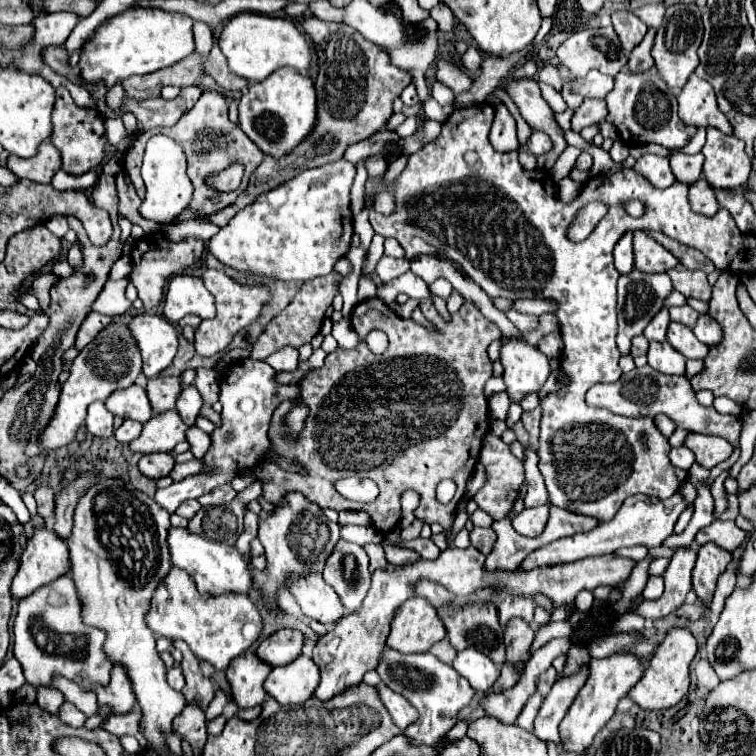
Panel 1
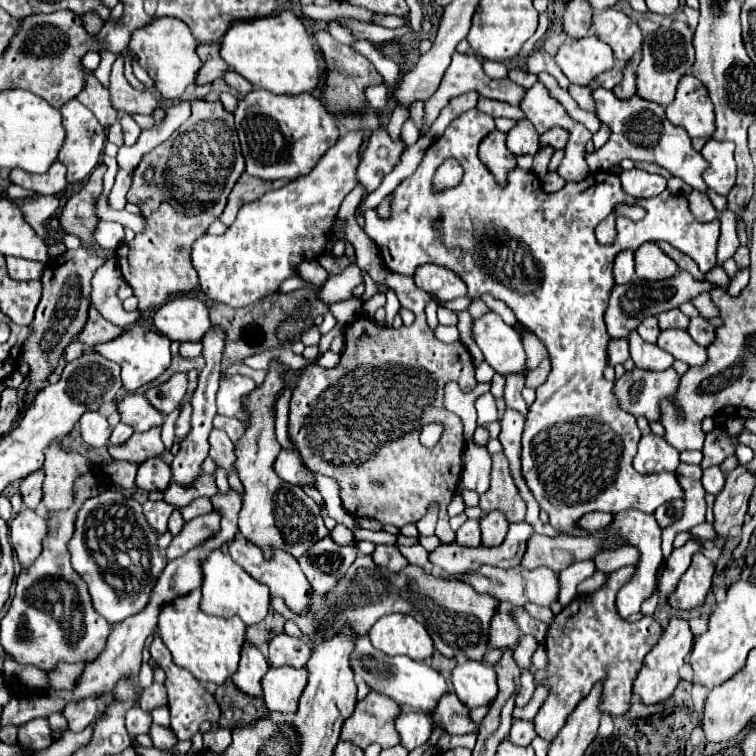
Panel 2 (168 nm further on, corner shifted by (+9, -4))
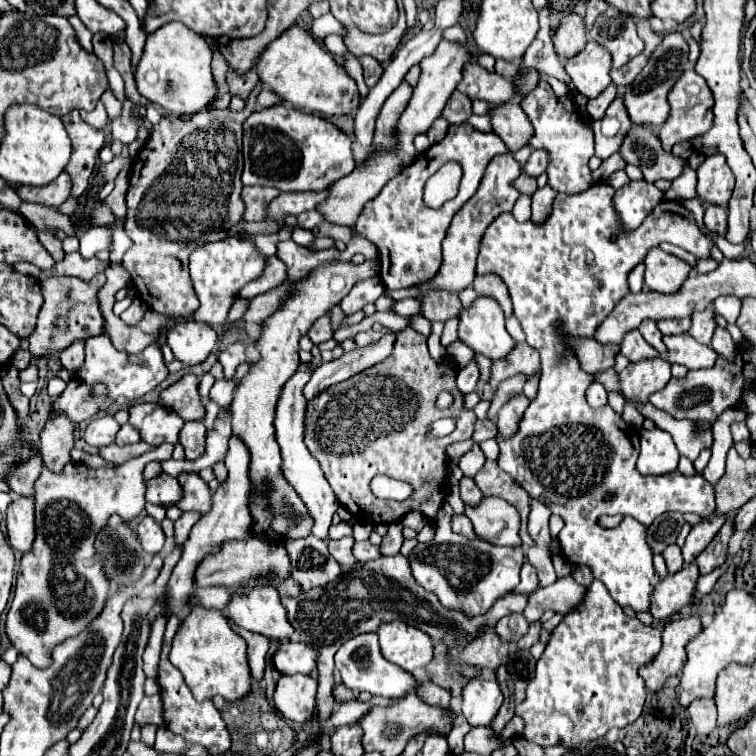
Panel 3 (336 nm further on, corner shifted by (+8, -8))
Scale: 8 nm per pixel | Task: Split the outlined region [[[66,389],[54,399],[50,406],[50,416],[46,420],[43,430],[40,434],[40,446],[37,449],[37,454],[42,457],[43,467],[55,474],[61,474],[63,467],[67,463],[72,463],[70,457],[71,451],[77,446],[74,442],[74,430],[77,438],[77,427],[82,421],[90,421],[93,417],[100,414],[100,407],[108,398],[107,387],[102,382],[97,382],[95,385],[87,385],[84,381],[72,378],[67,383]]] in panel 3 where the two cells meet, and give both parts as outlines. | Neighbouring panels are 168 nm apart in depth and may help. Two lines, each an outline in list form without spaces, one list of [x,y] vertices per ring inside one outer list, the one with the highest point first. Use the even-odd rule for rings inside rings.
[[[75,376],[67,385],[51,403],[50,416],[66,416],[78,427],[82,421],[90,421],[100,414],[100,407],[108,398],[107,387],[102,382],[87,385]]]
[[[53,415],[46,420],[37,449],[37,454],[42,457],[43,467],[61,474],[63,467],[72,463],[70,452],[77,446],[74,442],[74,430],[77,438],[77,426],[66,416]]]

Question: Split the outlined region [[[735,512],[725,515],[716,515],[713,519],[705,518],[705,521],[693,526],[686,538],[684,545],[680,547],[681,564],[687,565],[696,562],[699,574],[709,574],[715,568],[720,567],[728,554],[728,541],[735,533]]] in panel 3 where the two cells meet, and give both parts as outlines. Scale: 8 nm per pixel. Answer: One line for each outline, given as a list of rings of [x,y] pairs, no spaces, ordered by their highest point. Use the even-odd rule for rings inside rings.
[[[735,512],[725,514],[724,525],[712,542],[706,546],[706,549],[696,557],[696,564],[699,568],[699,574],[709,574],[715,568],[720,567],[726,560],[728,554],[728,541],[735,533]]]
[[[716,515],[713,519],[705,518],[705,521],[693,526],[686,538],[684,545],[680,547],[681,564],[687,565],[696,561],[696,557],[706,549],[724,525],[726,515]]]

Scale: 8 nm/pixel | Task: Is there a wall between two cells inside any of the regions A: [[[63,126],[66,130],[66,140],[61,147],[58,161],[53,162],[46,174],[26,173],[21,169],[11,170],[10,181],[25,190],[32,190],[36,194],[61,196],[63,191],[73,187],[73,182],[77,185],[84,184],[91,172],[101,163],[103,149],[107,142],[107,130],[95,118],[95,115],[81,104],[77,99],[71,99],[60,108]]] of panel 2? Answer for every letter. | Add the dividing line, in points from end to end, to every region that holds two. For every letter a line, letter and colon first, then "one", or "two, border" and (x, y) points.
A: two, border (57, 161), (60, 161), (66, 167), (65, 176), (69, 186)

